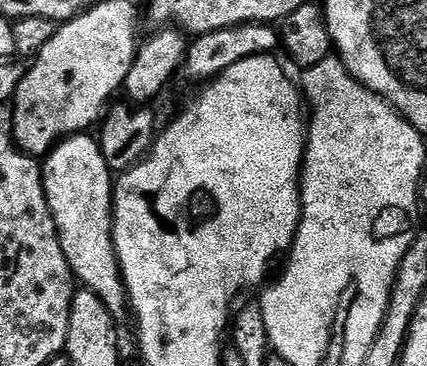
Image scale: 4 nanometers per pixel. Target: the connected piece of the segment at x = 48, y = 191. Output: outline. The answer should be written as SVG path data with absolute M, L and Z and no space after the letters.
M90 133L69 136L45 156L42 163L44 193L54 214L64 257L68 257L75 280L85 290L96 293L113 315L122 317L127 314L128 300L114 248L115 180L106 164L103 144L92 136Z

